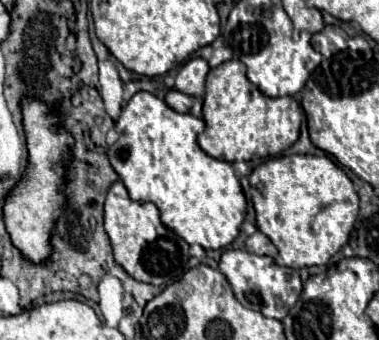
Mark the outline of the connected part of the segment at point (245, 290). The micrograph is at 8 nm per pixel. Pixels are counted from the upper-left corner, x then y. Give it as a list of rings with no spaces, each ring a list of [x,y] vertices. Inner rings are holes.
[[[227,249],[219,259],[219,271],[227,277],[235,299],[247,309],[259,311],[265,317],[283,319],[299,299],[303,289],[297,269],[281,267],[271,257],[259,257],[259,255],[247,253],[245,249]],[[289,293],[291,293],[291,301],[289,301]]]

